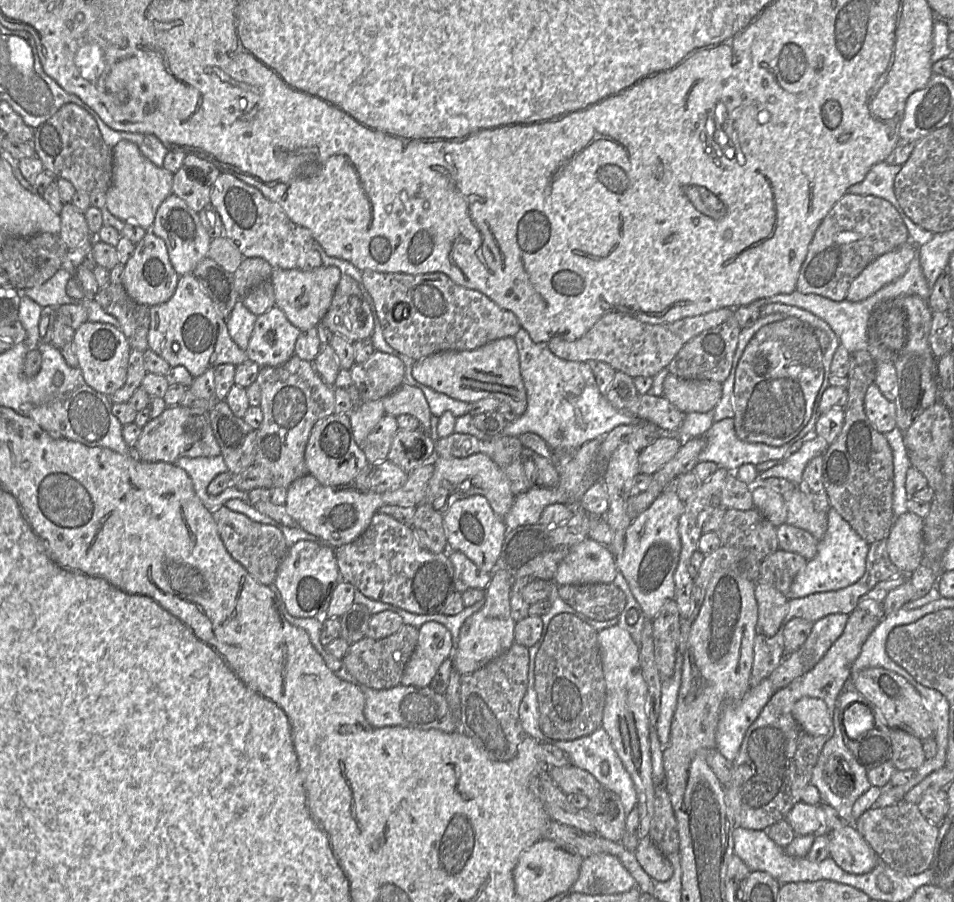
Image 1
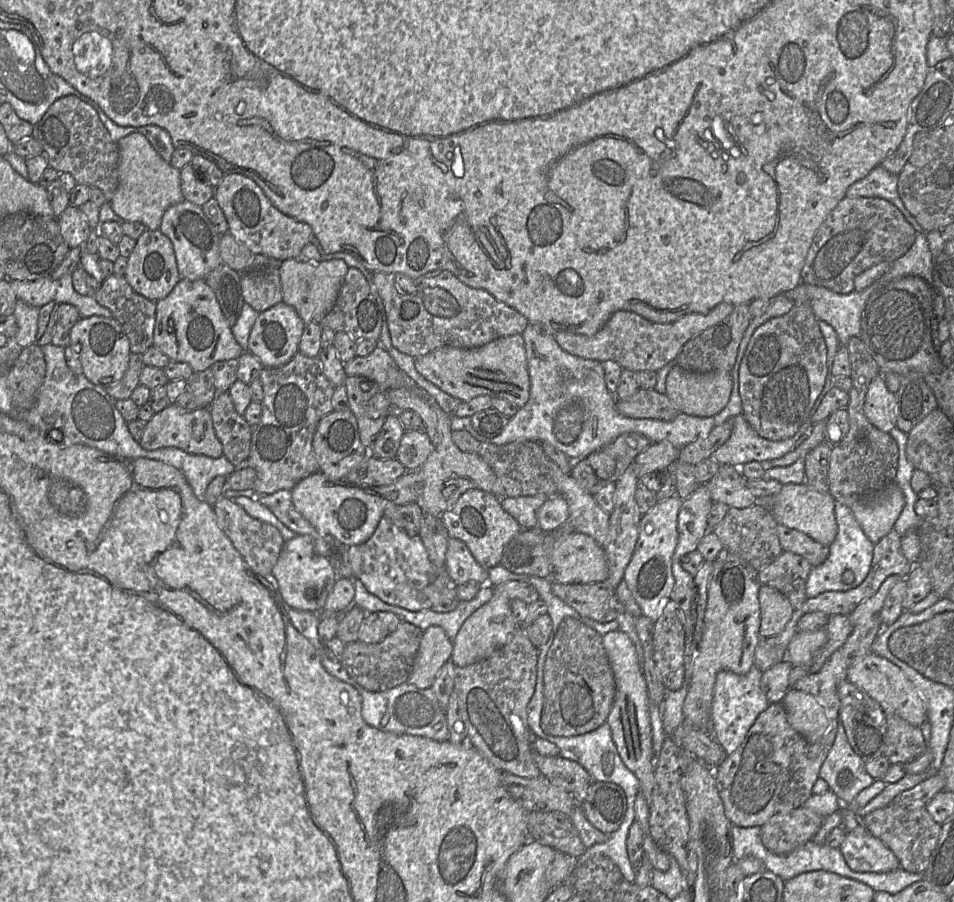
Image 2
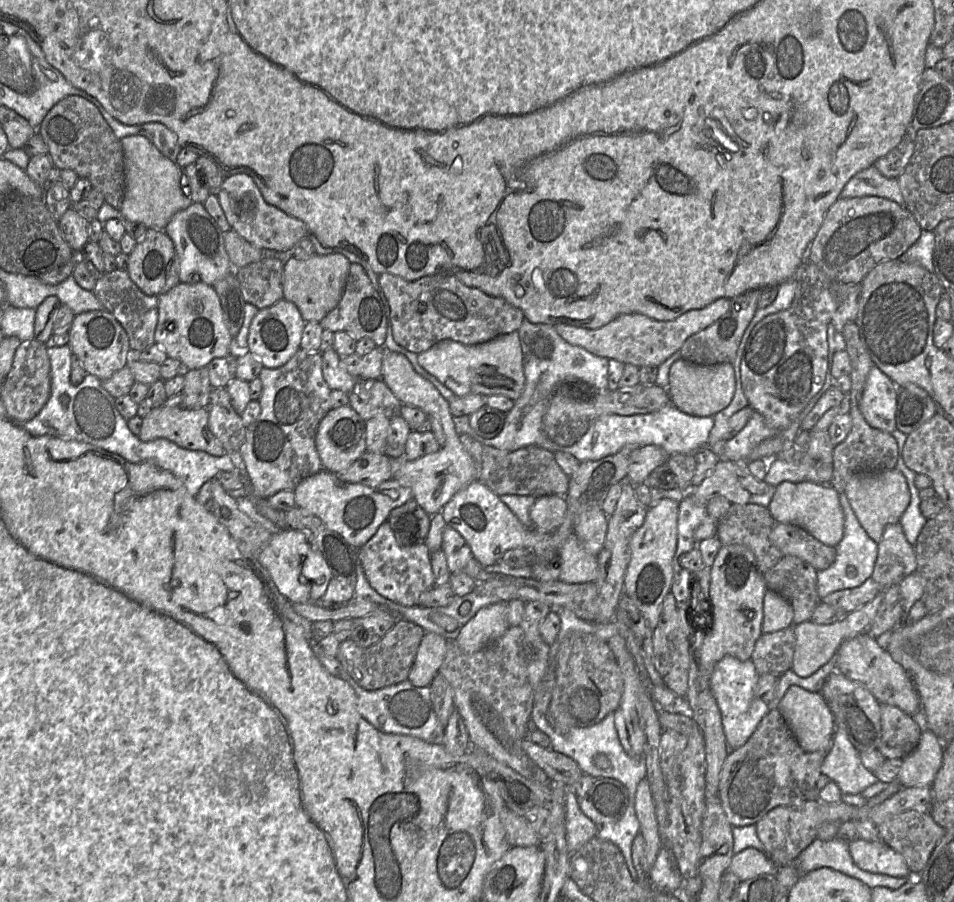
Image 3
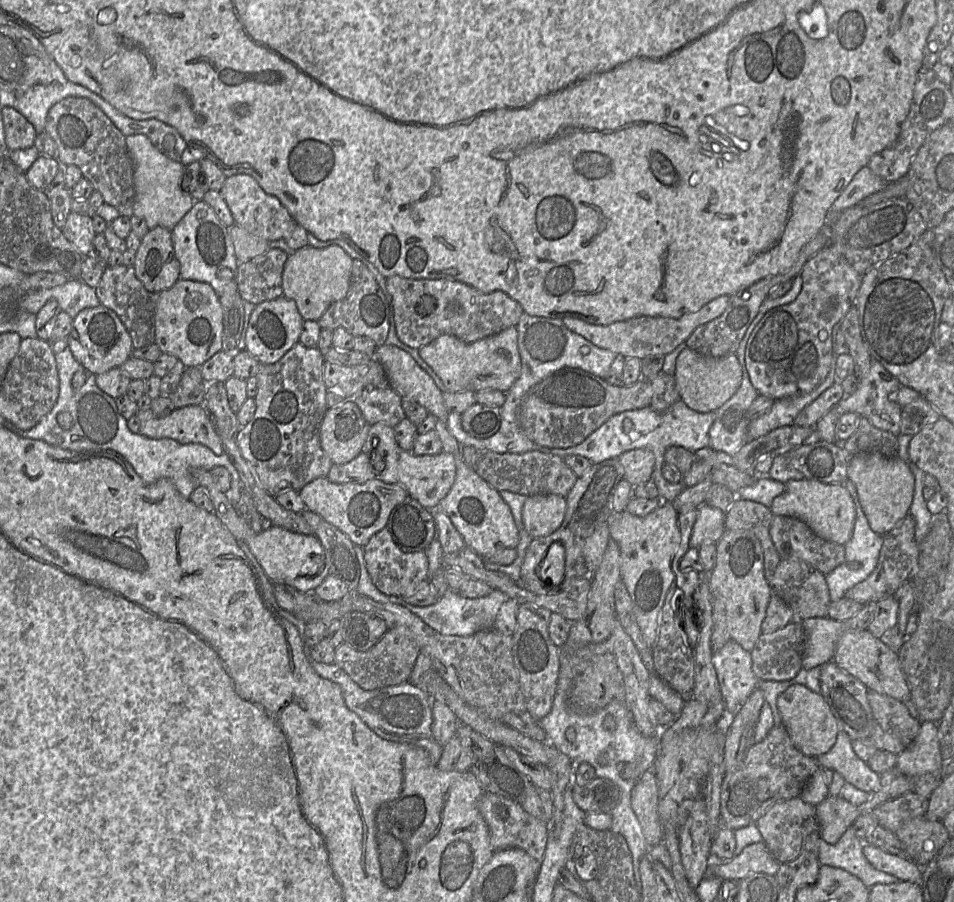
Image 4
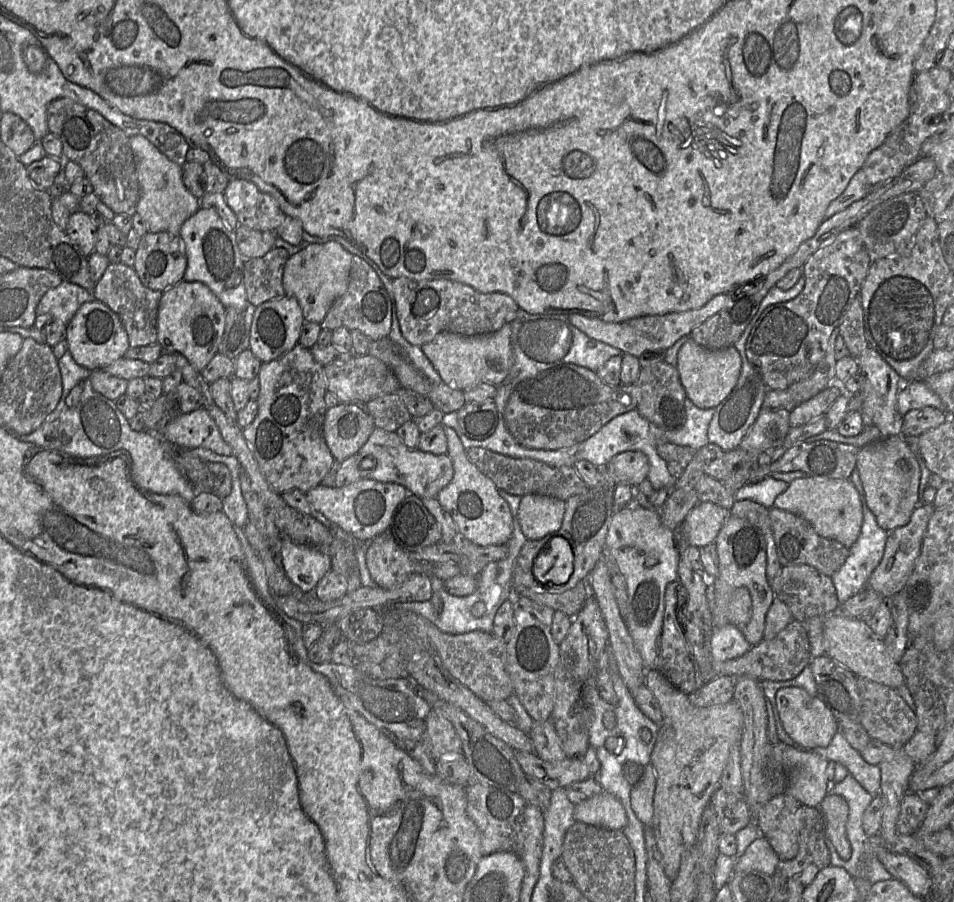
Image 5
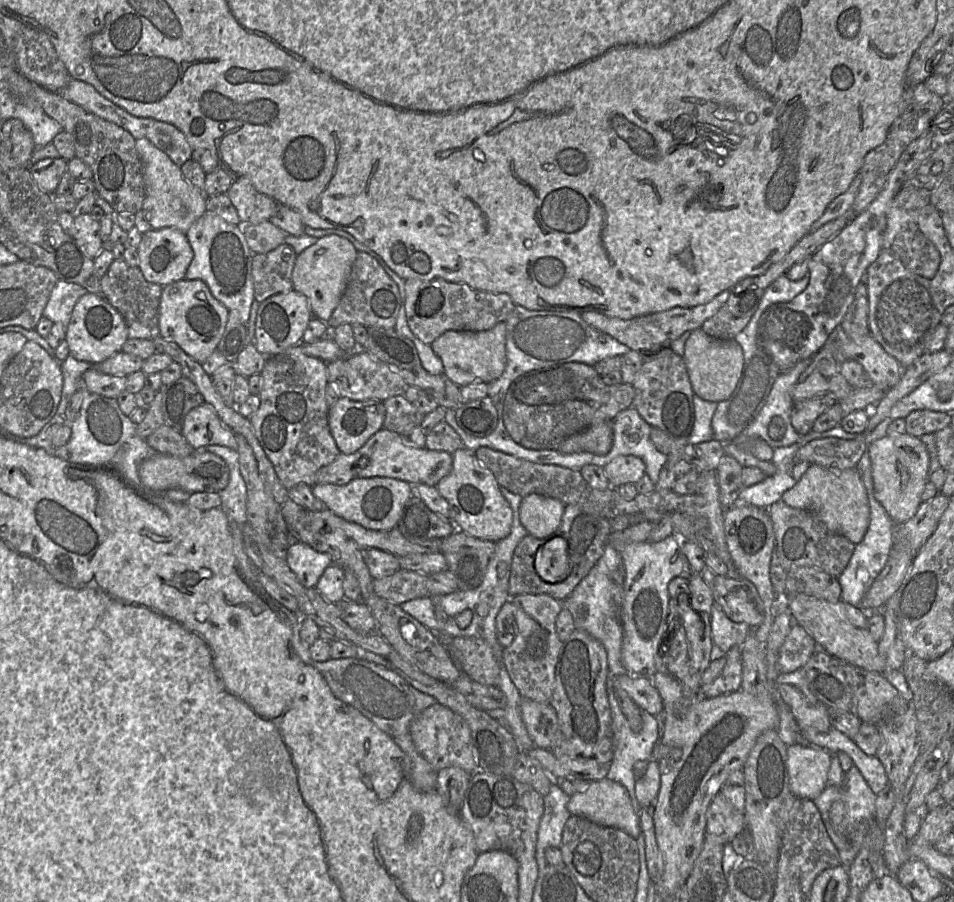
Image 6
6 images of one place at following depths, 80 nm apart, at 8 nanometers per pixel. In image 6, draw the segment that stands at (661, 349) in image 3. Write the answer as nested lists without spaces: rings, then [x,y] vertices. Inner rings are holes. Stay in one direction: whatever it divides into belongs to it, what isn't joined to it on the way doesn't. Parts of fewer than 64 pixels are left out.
[[[725,290],[717,295],[710,302],[695,307],[675,307],[663,312],[656,312],[645,316],[639,316],[624,320],[609,317],[596,311],[580,313],[583,320],[590,326],[612,336],[622,344],[634,351],[661,350],[672,341],[677,340],[684,332],[694,331],[700,328],[703,323],[714,316],[719,309],[727,302],[730,290]]]

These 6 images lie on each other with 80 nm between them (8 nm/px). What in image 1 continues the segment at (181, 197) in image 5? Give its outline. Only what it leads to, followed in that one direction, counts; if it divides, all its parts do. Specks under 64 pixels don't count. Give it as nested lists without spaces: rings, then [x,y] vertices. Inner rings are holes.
[[[129,140],[119,141],[112,149],[113,176],[106,194],[105,207],[123,221],[135,222],[147,231],[153,225],[160,204],[172,194],[174,173],[156,166]]]

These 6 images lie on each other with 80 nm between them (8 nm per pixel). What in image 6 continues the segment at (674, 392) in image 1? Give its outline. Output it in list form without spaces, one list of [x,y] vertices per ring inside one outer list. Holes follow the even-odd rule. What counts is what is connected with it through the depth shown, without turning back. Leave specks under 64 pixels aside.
[[[701,327],[692,331],[685,344],[683,358],[694,393],[707,401],[719,403],[728,399],[742,376],[744,352],[735,340],[719,340],[706,334]]]

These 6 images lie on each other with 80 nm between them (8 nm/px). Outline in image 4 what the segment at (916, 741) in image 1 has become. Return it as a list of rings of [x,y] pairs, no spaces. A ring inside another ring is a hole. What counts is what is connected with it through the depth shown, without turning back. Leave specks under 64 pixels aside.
[[[869,690],[868,701],[874,717],[873,744],[879,750],[900,754],[917,737],[921,721],[912,717],[905,703],[888,695]]]

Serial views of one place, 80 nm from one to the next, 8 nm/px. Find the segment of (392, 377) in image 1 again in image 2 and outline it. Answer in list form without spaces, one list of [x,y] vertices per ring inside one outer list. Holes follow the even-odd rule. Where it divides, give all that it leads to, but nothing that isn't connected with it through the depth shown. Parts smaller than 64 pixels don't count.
[[[379,344],[371,354],[365,357],[355,356],[344,364],[347,376],[366,377],[375,383],[380,390],[389,391],[388,370],[391,366],[397,366],[393,358]]]

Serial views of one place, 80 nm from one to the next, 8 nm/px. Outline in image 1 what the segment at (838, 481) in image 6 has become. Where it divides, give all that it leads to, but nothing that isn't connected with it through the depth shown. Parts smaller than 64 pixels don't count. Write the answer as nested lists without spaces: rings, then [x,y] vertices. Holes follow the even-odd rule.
[[[798,487],[782,496],[787,506],[786,524],[806,530],[821,540],[828,526],[827,512],[817,511]]]

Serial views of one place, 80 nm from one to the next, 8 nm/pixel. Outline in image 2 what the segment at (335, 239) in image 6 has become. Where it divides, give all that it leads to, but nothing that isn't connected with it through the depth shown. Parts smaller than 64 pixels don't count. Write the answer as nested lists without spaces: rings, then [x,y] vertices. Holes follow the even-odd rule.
[[[287,259],[278,266],[282,287],[282,302],[292,306],[303,322],[318,323],[332,310],[338,298],[349,266],[341,259],[302,262]]]

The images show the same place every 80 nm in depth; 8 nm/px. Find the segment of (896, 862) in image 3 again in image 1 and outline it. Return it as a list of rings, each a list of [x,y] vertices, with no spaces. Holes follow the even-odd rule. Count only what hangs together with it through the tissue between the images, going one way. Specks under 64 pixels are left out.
[[[855,825],[828,830],[829,856],[843,870],[865,874],[874,869],[877,853],[870,847]]]

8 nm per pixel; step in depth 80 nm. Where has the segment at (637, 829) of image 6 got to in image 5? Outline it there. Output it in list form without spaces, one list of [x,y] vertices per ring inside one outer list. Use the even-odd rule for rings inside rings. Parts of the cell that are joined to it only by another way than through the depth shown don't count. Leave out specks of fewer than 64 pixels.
[[[605,791],[576,804],[573,816],[576,821],[609,830],[622,830],[628,821],[619,799]]]

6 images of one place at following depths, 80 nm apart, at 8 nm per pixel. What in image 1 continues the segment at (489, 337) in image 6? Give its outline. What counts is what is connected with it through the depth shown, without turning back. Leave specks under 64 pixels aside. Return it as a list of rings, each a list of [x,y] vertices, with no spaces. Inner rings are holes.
[[[504,337],[471,351],[437,352],[415,361],[412,376],[417,382],[456,400],[472,403],[496,398],[508,403],[518,416],[527,409],[527,394],[514,337]]]

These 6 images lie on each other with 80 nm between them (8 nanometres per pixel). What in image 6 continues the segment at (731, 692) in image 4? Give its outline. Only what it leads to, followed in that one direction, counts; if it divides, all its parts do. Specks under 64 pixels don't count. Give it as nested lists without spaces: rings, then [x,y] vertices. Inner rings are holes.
[[[715,602],[711,611],[711,635],[714,644],[714,654],[726,654],[734,646],[741,646],[753,630],[746,623],[730,620],[721,606]]]

